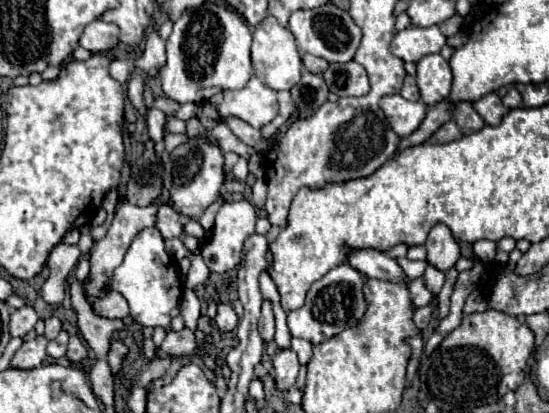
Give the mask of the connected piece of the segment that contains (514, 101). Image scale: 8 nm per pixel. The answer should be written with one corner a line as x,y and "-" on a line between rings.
510,87
508,89
508,93
504,95
504,105
508,107
508,109
516,109
516,107
522,107
522,97
520,97
520,93
514,89
514,87

